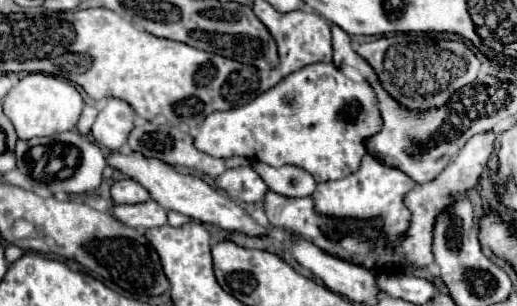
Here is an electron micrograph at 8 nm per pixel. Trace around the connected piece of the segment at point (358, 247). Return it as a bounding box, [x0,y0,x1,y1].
[263,131,495,269]

